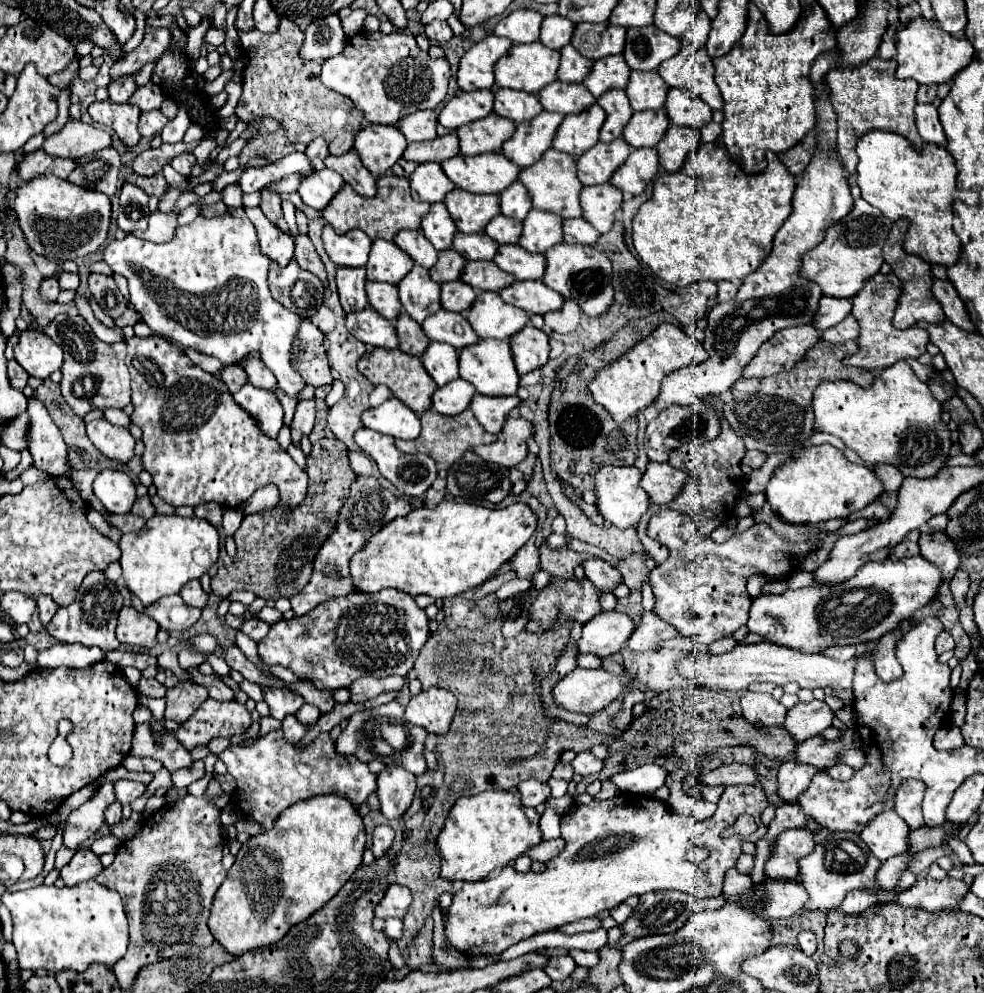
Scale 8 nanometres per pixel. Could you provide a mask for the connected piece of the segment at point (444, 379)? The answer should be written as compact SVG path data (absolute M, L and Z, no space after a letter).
M431 342L421 356L421 362L429 376L437 382L437 386L445 386L447 382L459 378L459 366L457 366L457 350L449 344Z

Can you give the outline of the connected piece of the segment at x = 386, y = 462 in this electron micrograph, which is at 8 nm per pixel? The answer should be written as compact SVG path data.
M359 428L355 434L355 442L363 452L367 452L379 466L379 472L405 496L421 496L437 478L437 468L435 460L429 458L427 454L403 454L395 448L393 438L385 436L381 432L369 430L369 428Z

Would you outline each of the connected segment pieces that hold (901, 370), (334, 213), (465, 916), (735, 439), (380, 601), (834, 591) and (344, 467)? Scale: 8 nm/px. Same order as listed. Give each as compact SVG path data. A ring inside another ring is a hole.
M905 360L885 368L869 388L861 388L855 382L845 380L823 382L813 392L813 412L815 412L813 430L841 438L845 446L855 450L867 466L873 466L875 462L885 462L897 466L903 472L903 476L929 478L937 474L943 468L945 460L949 458L951 440L949 428L941 420L941 402L937 402L931 396L927 384L915 376L915 372Z
M387 174L387 176L377 178L377 194L373 198L365 198L365 196L357 194L349 184L343 184L343 188L333 196L329 206L323 210L323 218L327 220L327 224L333 226L333 230L337 234L345 234L347 230L359 228L371 240L375 240L375 238L393 240L393 236L399 230L405 230L405 228L417 230L421 224L421 218L427 214L427 210L429 210L427 202L413 202L407 178Z
M757 784L727 786L717 802L715 814L705 822L673 814L667 804L641 794L617 794L611 800L593 800L591 804L579 804L563 818L563 838L567 842L565 850L557 858L549 860L543 872L517 872L513 866L505 866L497 876L489 880L463 882L463 886L455 892L453 904L447 908L443 920L447 948L453 948L467 956L501 954L509 946L529 936L557 930L581 918L597 916L601 910L619 906L629 896L641 896L653 890L679 890L695 898L721 896L725 872L733 868L737 858L741 856L741 842L757 842L765 834L767 828L761 824L759 816L767 806L769 802L763 794L763 788ZM741 814L751 814L759 824L757 832L745 838L737 832L731 832ZM693 846L707 846L711 850L709 858L701 864L693 864L687 858L687 850Z
M707 396L705 400L705 406L713 406L713 412L719 416L719 422L721 422L721 434L713 440L713 442L705 442L705 444L685 444L685 446L679 446L677 450L673 450L673 454L669 456L669 464L673 468L679 468L687 474L687 482L681 490L681 494L677 494L677 498L673 498L673 502L669 504L663 504L663 506L657 506L657 504L651 504L649 510L641 516L641 522L637 524L637 534L639 534L639 540L645 548L645 554L649 554L657 564L663 563L669 555L667 548L656 540L651 540L647 536L647 522L649 522L649 516L659 512L659 510L679 510L687 516L691 516L691 520L697 524L697 528L707 536L709 532L713 532L715 528L723 526L725 522L729 522L729 518L733 516L733 510L743 494L743 484L745 484L745 476L741 472L741 460L747 452L745 448L745 442L741 442L741 438L733 432L733 428L725 422L725 416L723 416L723 400L721 396Z
M385 588L375 594L353 592L341 598L333 598L313 608L309 614L293 616L291 620L279 620L271 626L269 634L259 642L259 656L267 666L283 666L295 672L301 678L309 678L321 690L337 690L349 688L357 678L373 676L407 676L417 660L421 648L429 640L427 616L421 608L417 608L415 600L409 594L403 594L393 588Z
M921 556L901 558L901 562L893 562L885 558L881 562L867 562L857 570L849 582L841 582L841 586L805 586L799 590L787 588L783 594L761 594L753 598L749 610L747 626L763 640L773 642L777 646L793 646L795 650L805 650L805 654L823 654L831 646L859 646L881 638L883 634L895 630L901 622L909 620L915 610L923 608L935 594L941 584L941 572L929 564Z
M321 438L313 444L311 454L307 456L307 476L307 498L293 510L293 514L283 518L283 514L273 508L263 516L253 514L241 522L241 528L233 536L237 544L233 566L219 570L211 578L211 588L217 596L227 598L233 590L251 590L261 598L291 598L309 582L313 558L317 556L319 546L325 544L325 538L335 530L337 514L345 504L357 474L349 466L345 444L337 438Z

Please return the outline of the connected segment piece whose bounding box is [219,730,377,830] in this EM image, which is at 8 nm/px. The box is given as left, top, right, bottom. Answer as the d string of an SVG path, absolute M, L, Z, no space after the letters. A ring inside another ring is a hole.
M275 730L247 748L231 744L219 754L219 758L225 762L227 772L237 780L237 788L233 794L237 798L243 794L243 814L257 822L263 830L269 830L275 818L299 800L311 798L315 794L337 792L345 794L355 806L361 806L367 796L375 790L377 774L373 774L365 762L361 762L359 758L345 758L343 754L337 754L335 746L329 746L325 750L321 748L321 754L325 756L321 756L319 760L307 760L303 758L303 754L297 752L291 742L283 738L281 730Z

